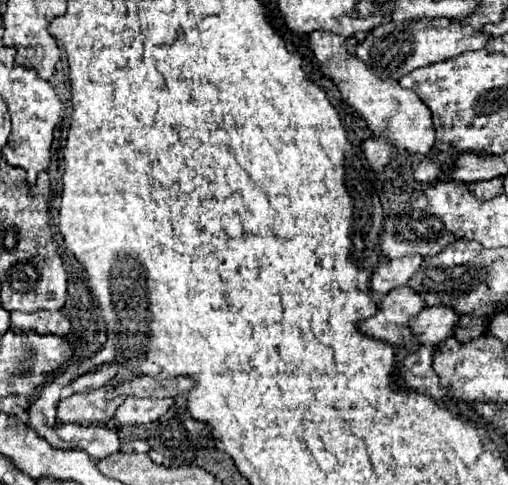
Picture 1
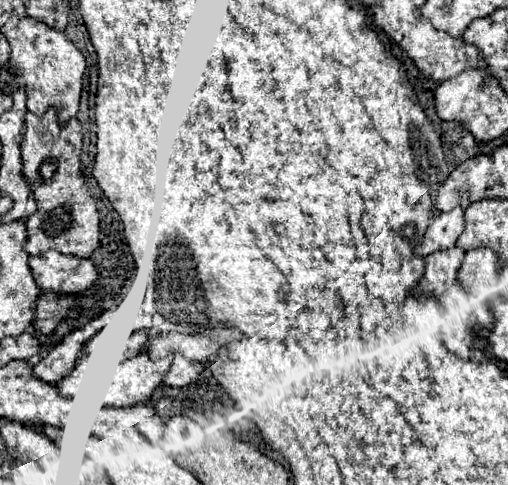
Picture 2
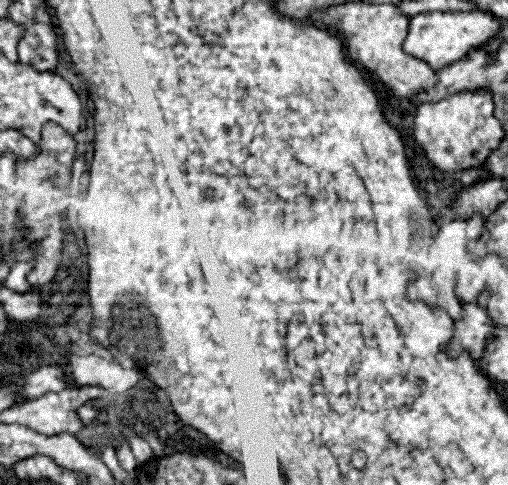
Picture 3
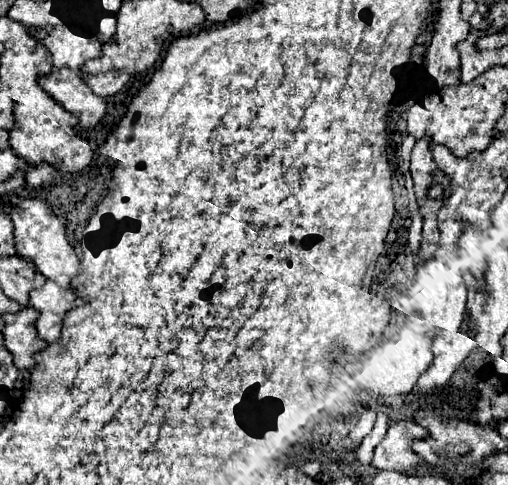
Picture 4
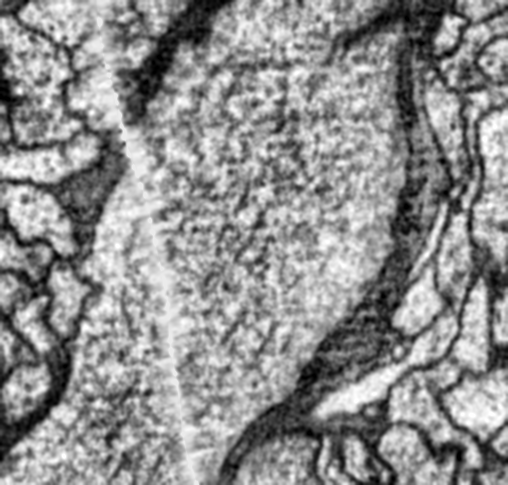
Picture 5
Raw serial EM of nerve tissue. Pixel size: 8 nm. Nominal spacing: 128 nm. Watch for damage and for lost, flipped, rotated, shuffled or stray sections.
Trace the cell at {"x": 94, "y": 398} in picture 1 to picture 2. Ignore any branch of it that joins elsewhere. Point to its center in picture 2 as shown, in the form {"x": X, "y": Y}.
{"x": 130, "y": 383}

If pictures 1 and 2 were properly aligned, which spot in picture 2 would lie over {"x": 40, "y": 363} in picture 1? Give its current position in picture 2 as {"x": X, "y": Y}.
{"x": 67, "y": 313}

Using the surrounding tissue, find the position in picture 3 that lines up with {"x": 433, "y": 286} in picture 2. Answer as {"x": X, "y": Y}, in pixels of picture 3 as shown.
{"x": 417, "y": 305}

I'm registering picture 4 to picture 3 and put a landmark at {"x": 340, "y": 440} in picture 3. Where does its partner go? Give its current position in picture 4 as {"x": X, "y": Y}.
{"x": 151, "y": 458}

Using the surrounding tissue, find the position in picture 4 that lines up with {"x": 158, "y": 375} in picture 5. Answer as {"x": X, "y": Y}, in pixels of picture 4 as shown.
{"x": 130, "y": 397}

